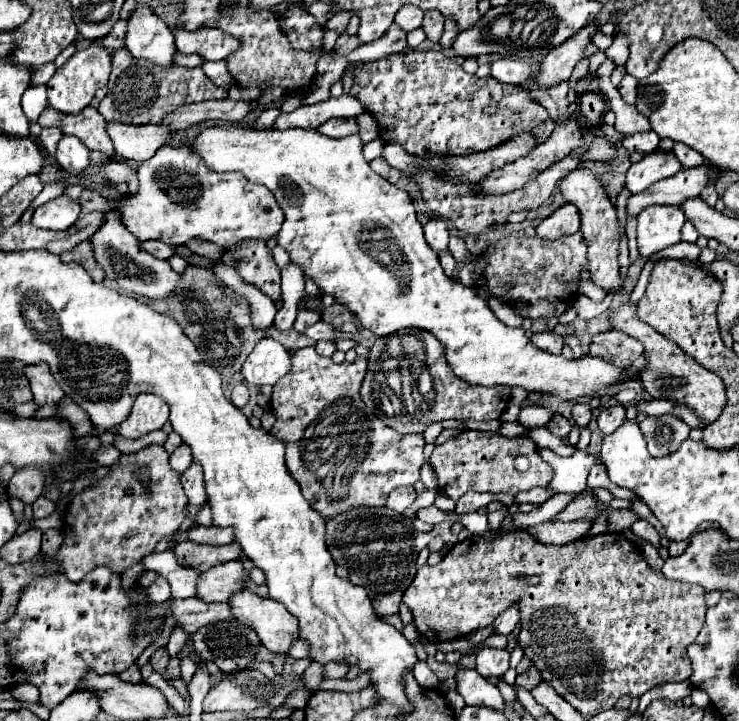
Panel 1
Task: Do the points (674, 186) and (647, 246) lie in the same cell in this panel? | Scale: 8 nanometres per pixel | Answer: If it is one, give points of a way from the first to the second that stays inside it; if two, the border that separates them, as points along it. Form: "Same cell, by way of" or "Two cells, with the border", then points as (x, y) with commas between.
Two cells, with the border (636, 216), (640, 214), (640, 212), (642, 212), (644, 208), (647, 208), (648, 206), (666, 205), (680, 207)

